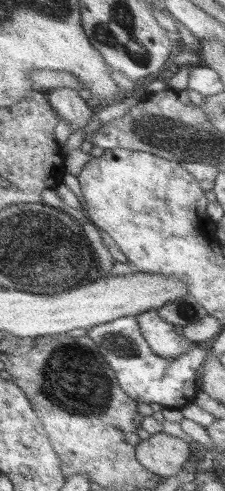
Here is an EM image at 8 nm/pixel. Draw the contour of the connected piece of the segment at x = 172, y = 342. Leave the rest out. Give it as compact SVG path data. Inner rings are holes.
M160 310L146 311L138 318L147 341L156 353L163 357L178 358L197 344L182 336L181 327L163 319Z

